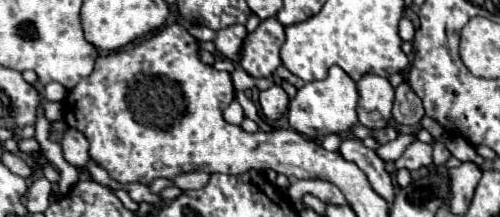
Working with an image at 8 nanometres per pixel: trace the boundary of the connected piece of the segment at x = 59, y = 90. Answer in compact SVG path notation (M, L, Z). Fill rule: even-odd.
M49 83L49 85L45 87L43 95L45 95L47 101L51 101L51 103L59 103L59 101L65 97L65 87L59 85L59 83Z

